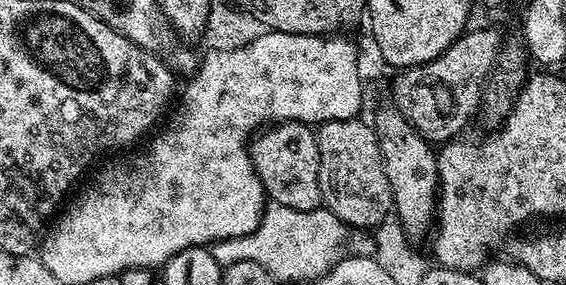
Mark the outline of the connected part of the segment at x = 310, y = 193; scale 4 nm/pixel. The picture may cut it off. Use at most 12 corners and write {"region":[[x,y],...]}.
{"region":[[288,120],[249,149],[262,189],[292,210],[323,207],[318,137]]}

